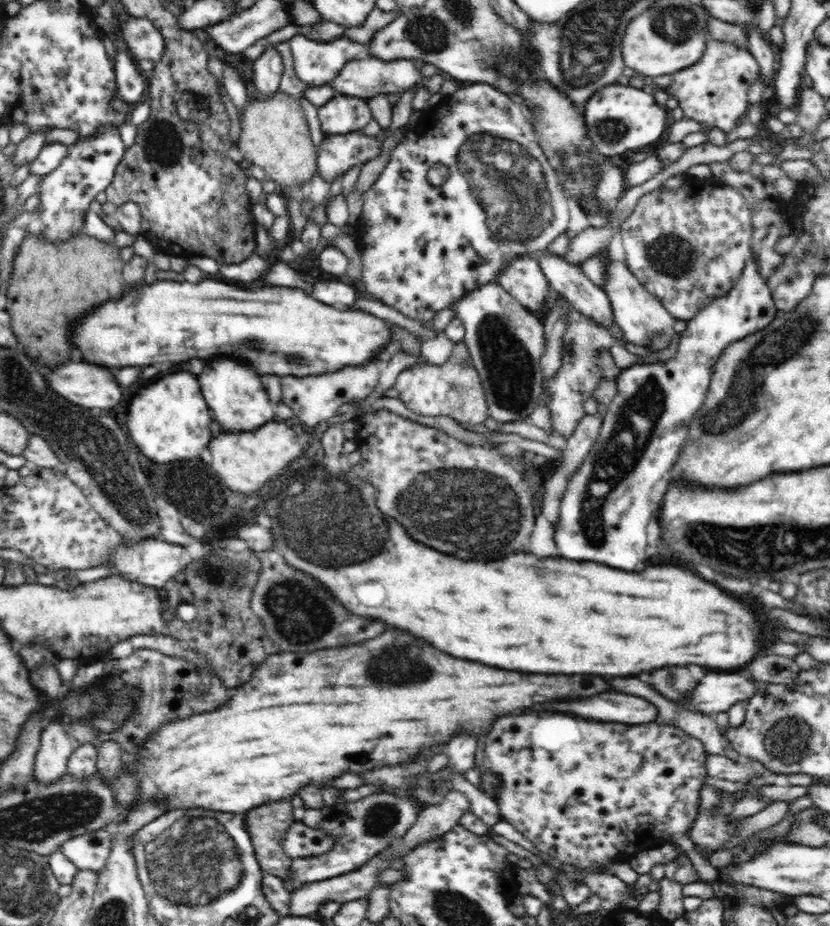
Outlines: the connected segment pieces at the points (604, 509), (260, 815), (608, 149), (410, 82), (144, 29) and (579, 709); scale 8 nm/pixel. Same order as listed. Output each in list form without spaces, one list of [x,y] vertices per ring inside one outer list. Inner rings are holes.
[[[752,256],[746,261],[734,287],[728,294],[715,298],[687,321],[686,329],[680,334],[678,352],[673,358],[666,362],[636,363],[618,374],[616,396],[608,404],[602,422],[597,423],[600,426],[598,440],[578,470],[575,470],[560,502],[562,510],[558,514],[558,524],[553,534],[558,546],[558,556],[578,562],[590,560],[598,564],[610,564],[610,568],[628,572],[646,558],[646,526],[652,520],[652,486],[672,470],[680,448],[688,438],[690,423],[704,404],[714,365],[720,355],[730,348],[729,344],[746,338],[748,334],[760,332],[774,320],[778,311],[766,278],[760,273],[758,261],[752,259]],[[592,482],[602,482],[608,492],[604,496],[596,494],[598,486],[592,486]]]
[[[283,798],[276,802],[270,802],[270,804],[262,804],[258,808],[252,808],[252,810],[248,810],[244,814],[244,823],[246,823],[246,829],[250,833],[254,854],[260,868],[263,872],[269,872],[281,878],[290,892],[302,885],[302,883],[290,879],[290,864],[292,864],[293,858],[286,855],[284,849],[282,849],[284,832],[290,828],[292,822],[296,822],[296,819],[294,819],[294,807],[292,807],[290,800],[284,800]]]
[[[617,82],[596,91],[582,113],[593,150],[606,157],[661,142],[671,121],[668,109],[658,105],[653,92]]]
[[[373,56],[356,59],[348,62],[342,68],[340,75],[334,78],[332,82],[328,82],[328,85],[338,91],[339,94],[356,96],[367,100],[378,96],[378,94],[403,94],[406,90],[410,90],[412,86],[416,86],[418,82],[424,85],[425,78],[418,69],[417,63],[409,59],[398,58],[394,61],[380,61],[379,58]]]
[[[118,14],[115,26],[126,41],[136,61],[147,60],[154,64],[160,62],[164,52],[164,37],[147,19],[138,19],[127,14]]]
[[[606,692],[590,700],[576,702],[552,702],[544,704],[544,710],[554,712],[576,712],[582,718],[602,720],[602,722],[624,722],[624,724],[642,724],[656,722],[658,710],[644,698],[630,694]]]

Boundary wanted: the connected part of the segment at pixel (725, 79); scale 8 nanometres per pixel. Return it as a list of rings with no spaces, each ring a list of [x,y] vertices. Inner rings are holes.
[[[708,40],[699,62],[671,75],[667,89],[678,99],[685,117],[698,121],[709,129],[720,128],[726,134],[748,120],[748,86],[759,74],[757,60],[745,47],[728,41]]]

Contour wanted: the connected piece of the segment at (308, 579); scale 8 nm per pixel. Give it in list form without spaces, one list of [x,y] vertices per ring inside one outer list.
[[[260,552],[262,572],[250,596],[250,607],[261,619],[266,635],[281,652],[311,653],[370,640],[386,630],[384,622],[350,614],[318,579],[288,565],[278,552]]]

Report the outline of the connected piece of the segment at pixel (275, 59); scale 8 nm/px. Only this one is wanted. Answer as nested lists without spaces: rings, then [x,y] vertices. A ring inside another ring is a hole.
[[[268,47],[253,63],[255,92],[257,92],[259,100],[270,98],[272,94],[276,94],[276,90],[280,86],[280,77],[284,71],[283,59],[276,47]]]

